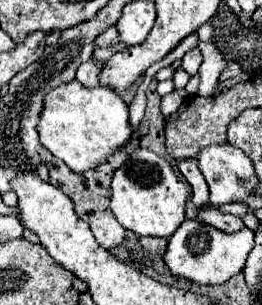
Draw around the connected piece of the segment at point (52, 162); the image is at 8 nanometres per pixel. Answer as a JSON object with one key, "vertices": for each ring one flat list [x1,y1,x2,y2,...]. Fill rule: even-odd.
{"vertices":[[49,158,47,160,47,168,49,168,49,176,51,176,51,184,61,188,63,194,67,194,73,204,75,204,75,212,79,214,81,220,85,220,91,226,91,232,95,236,95,240,111,250,117,244,121,244,125,240,125,228,117,222,117,218,113,216,111,208,109,208,109,198,111,198,111,176,113,176,113,168,111,164,101,164,99,168,93,168,91,172,85,174,75,174,71,172,59,158]]}

